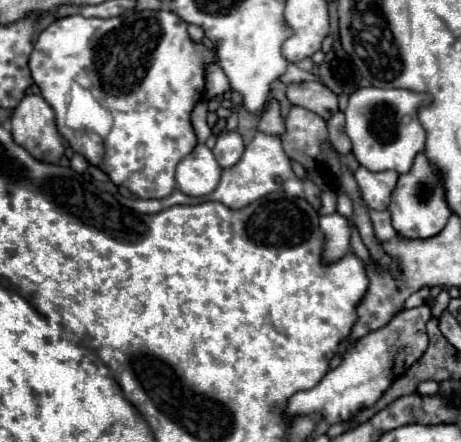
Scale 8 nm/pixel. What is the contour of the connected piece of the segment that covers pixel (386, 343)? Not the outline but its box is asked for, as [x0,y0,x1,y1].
[285,305,431,423]

